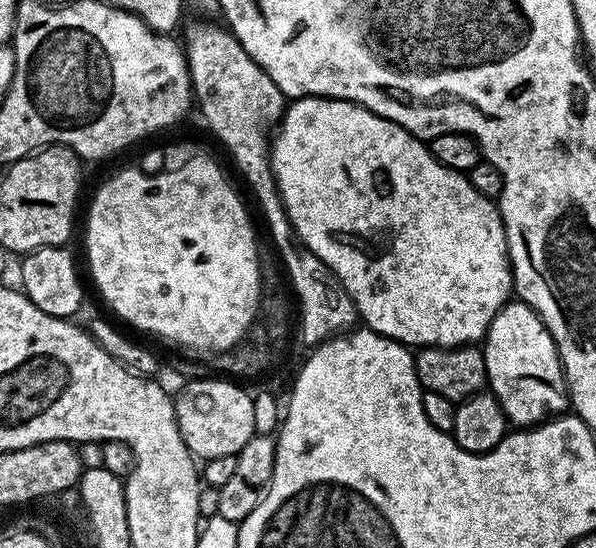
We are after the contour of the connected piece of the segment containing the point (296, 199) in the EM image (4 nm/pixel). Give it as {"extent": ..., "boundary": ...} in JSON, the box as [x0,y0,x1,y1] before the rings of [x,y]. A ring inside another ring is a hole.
{"extent":[271,97,513,347],"boundary":[[[298,97],[286,108],[279,128],[271,137],[271,160],[273,177],[281,195],[281,206],[289,216],[296,240],[319,255],[323,263],[327,263],[330,271],[341,281],[342,287],[349,292],[360,320],[368,328],[410,347],[452,347],[484,342],[485,332],[491,327],[495,315],[511,300],[513,271],[509,268],[509,248],[501,210],[490,198],[479,195],[479,191],[471,187],[466,174],[443,167],[443,163],[431,155],[428,144],[422,138],[413,136],[393,121],[383,119],[353,101],[335,101],[332,97]]]}

